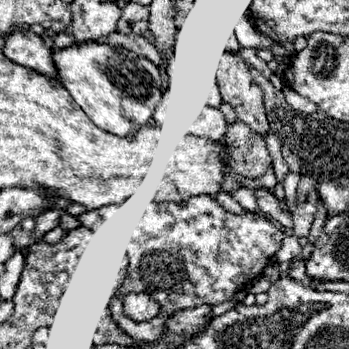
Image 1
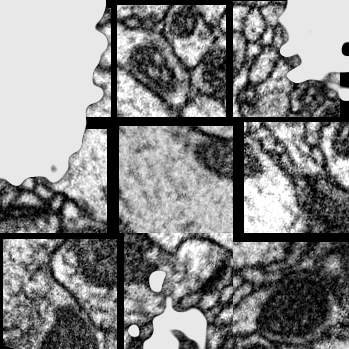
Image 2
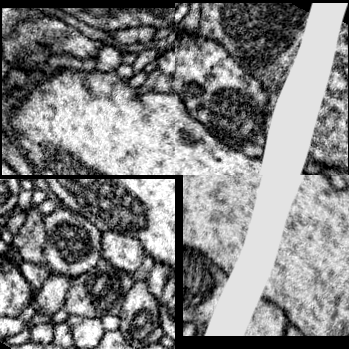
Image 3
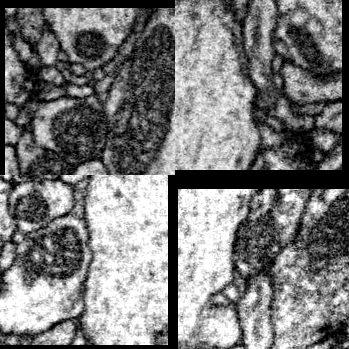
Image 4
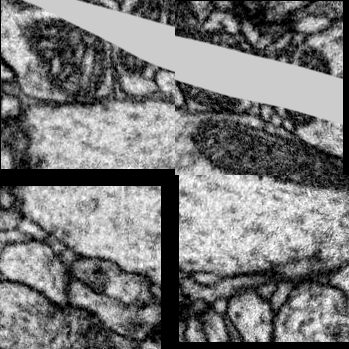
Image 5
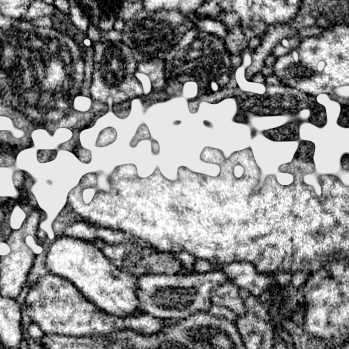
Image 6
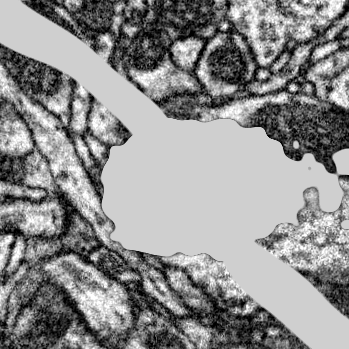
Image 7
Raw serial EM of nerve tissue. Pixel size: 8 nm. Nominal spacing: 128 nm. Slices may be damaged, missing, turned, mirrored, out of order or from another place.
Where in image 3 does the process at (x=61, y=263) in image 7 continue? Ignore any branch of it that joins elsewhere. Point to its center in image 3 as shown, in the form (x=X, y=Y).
(x=93, y=145)

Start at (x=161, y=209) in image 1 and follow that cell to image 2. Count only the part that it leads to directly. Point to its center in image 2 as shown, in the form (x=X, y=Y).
(x=101, y=269)

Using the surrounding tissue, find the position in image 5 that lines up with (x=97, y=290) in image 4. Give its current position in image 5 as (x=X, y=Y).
(x=48, y=109)

